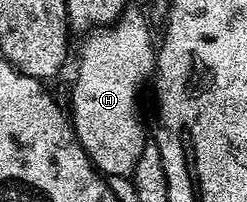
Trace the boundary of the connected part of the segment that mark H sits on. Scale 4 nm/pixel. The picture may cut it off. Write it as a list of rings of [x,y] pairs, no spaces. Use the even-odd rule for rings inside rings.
[[[120,23],[115,27],[93,29],[83,41],[80,66],[76,69],[76,82],[72,85],[70,108],[76,140],[101,174],[109,178],[127,178],[146,144],[144,129],[136,114],[136,96],[144,80],[148,76],[151,78],[156,68],[152,33],[148,29],[127,29],[124,23]]]

